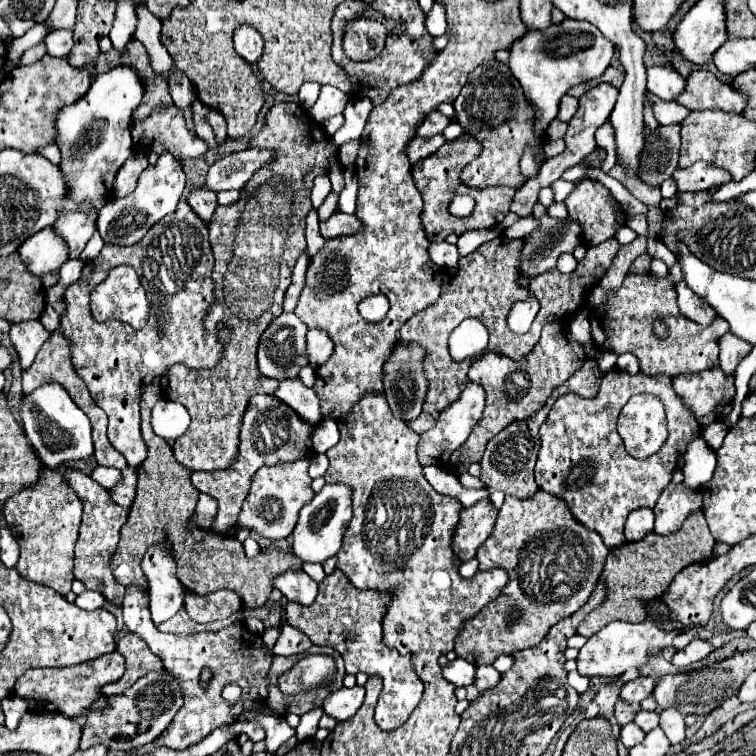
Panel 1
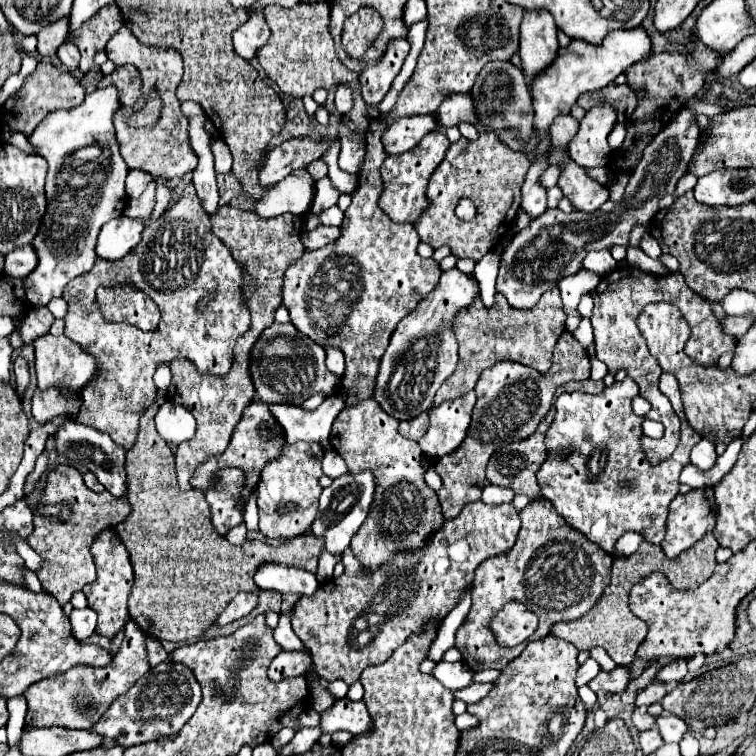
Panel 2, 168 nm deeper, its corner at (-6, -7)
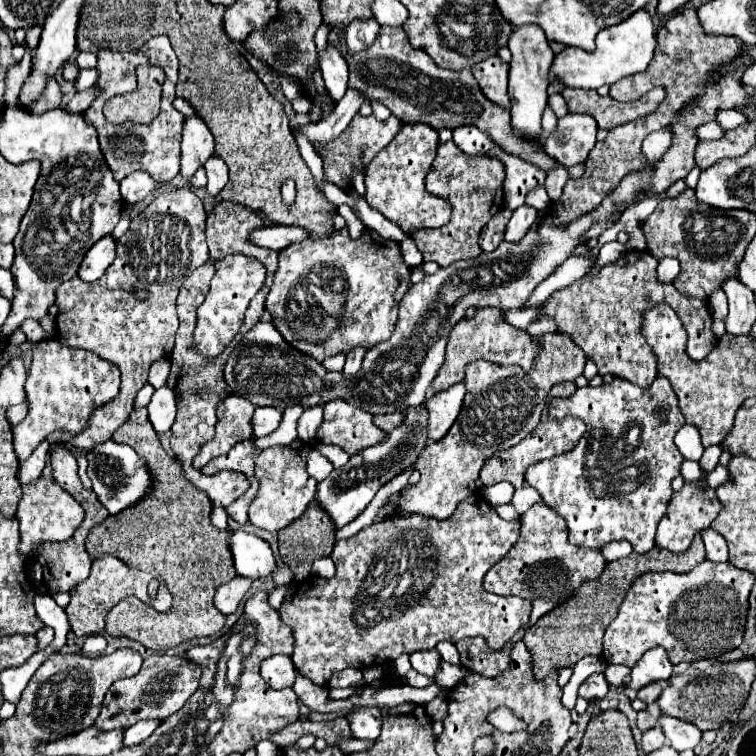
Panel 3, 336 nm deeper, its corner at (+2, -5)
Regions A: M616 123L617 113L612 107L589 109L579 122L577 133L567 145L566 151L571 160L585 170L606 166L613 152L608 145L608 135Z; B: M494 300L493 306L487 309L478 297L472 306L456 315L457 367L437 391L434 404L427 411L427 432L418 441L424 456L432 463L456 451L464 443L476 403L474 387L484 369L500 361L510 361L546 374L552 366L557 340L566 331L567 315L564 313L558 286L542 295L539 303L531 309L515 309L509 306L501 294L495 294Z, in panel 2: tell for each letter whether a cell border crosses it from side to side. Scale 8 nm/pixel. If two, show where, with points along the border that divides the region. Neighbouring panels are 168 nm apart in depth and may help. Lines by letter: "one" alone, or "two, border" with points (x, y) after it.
A: one
B: two, border (473, 390), (469, 390), (451, 400), (444, 400), (434, 404)

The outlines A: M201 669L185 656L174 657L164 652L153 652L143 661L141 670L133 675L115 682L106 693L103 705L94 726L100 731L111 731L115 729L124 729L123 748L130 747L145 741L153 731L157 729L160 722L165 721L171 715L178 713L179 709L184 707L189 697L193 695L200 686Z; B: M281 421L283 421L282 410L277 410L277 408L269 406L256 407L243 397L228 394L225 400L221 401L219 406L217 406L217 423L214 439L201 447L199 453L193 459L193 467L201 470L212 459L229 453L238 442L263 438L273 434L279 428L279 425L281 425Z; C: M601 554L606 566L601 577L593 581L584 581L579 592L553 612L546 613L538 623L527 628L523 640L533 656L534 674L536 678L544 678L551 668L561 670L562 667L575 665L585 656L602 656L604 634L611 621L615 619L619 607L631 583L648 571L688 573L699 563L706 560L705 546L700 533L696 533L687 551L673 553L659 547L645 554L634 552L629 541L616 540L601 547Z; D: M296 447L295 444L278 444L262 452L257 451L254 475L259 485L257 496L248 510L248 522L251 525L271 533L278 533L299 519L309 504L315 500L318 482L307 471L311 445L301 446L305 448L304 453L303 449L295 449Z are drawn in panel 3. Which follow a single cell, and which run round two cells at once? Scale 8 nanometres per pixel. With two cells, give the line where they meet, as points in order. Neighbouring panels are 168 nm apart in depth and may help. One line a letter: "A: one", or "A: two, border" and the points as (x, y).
A: two, border (159, 722), (155, 719), (139, 720), (124, 730)
B: two, border (256, 407), (251, 418), (254, 437)
C: two, border (633, 552), (631, 551), (626, 556), (606, 562)
D: one

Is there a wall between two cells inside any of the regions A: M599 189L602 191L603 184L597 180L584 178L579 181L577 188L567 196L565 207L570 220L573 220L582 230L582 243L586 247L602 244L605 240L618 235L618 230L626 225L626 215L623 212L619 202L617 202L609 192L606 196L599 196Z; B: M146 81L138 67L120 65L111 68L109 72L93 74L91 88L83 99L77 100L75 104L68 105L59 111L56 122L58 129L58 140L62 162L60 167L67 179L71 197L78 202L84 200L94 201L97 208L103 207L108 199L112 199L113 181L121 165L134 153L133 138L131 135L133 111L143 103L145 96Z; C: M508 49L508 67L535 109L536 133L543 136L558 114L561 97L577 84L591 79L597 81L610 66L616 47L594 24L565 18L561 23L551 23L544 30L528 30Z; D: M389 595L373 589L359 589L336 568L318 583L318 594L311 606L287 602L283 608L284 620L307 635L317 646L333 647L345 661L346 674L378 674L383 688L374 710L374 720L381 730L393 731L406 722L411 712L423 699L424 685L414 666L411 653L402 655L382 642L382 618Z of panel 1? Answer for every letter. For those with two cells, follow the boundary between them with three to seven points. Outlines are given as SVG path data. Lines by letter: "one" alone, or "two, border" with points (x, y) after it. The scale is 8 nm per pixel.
A: one
B: one
C: one
D: one

